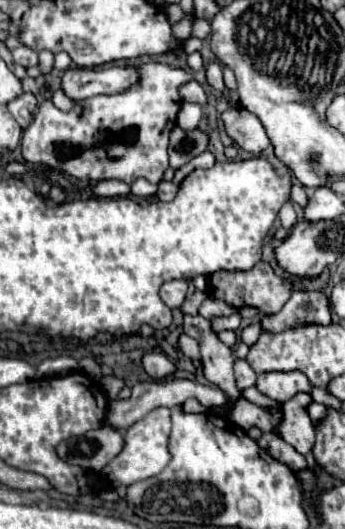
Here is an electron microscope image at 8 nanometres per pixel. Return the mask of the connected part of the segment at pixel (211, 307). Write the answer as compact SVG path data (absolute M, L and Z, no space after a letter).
M207 297L201 307L199 307L199 315L207 317L207 319L213 319L213 317L227 317L227 315L233 315L237 313L235 307L223 303L221 299L213 299L213 297Z

